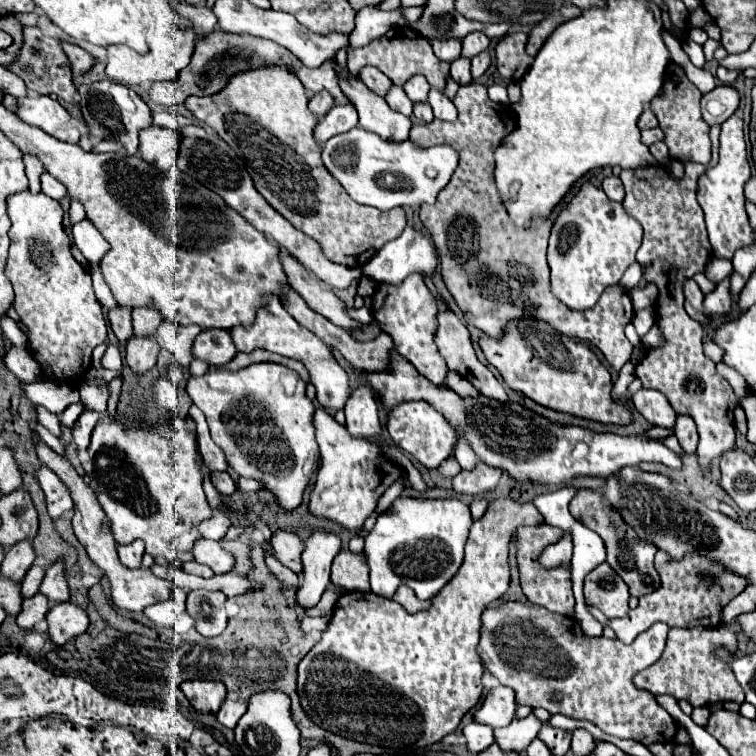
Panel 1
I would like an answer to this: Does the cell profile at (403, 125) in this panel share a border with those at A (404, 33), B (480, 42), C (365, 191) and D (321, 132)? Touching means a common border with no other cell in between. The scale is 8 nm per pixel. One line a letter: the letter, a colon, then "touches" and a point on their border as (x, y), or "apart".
A: touches (352, 72)
B: apart
C: touches (381, 137)
D: touches (356, 112)

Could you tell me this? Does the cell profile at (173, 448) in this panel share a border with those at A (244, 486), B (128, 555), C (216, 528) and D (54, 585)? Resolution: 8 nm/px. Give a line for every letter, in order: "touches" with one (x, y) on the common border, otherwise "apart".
A: apart
B: touches (135, 540)
C: touches (201, 522)
D: apart

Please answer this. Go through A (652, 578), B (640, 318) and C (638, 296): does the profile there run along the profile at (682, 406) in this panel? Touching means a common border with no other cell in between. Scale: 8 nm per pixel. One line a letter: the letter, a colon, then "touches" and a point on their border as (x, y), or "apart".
A: apart
B: touches (656, 314)
C: touches (655, 289)

